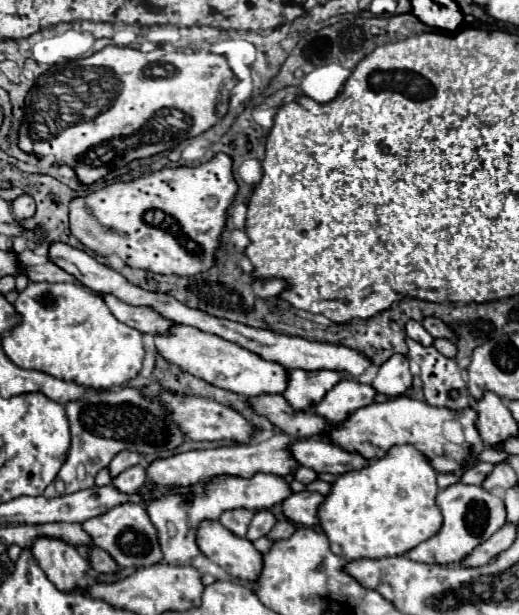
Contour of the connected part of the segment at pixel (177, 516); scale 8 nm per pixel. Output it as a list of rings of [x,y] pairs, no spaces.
[[[255,474],[253,478],[233,478],[233,476],[219,476],[209,484],[197,484],[197,494],[191,496],[167,496],[159,500],[147,502],[147,512],[153,526],[159,530],[159,542],[163,550],[163,562],[171,566],[185,566],[191,564],[201,552],[195,544],[195,530],[201,520],[219,520],[221,512],[233,508],[247,508],[247,510],[267,510],[275,504],[281,504],[285,496],[291,496],[293,490],[289,482],[281,476],[273,474]]]

